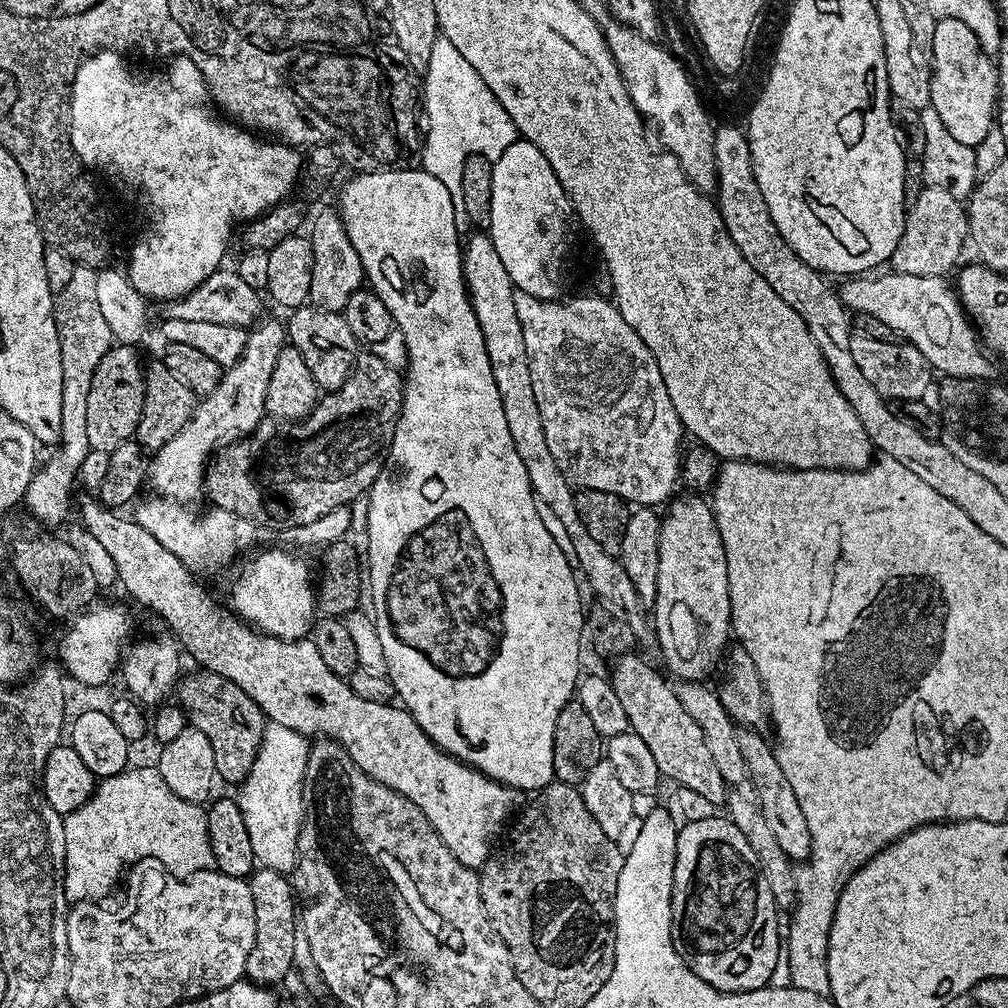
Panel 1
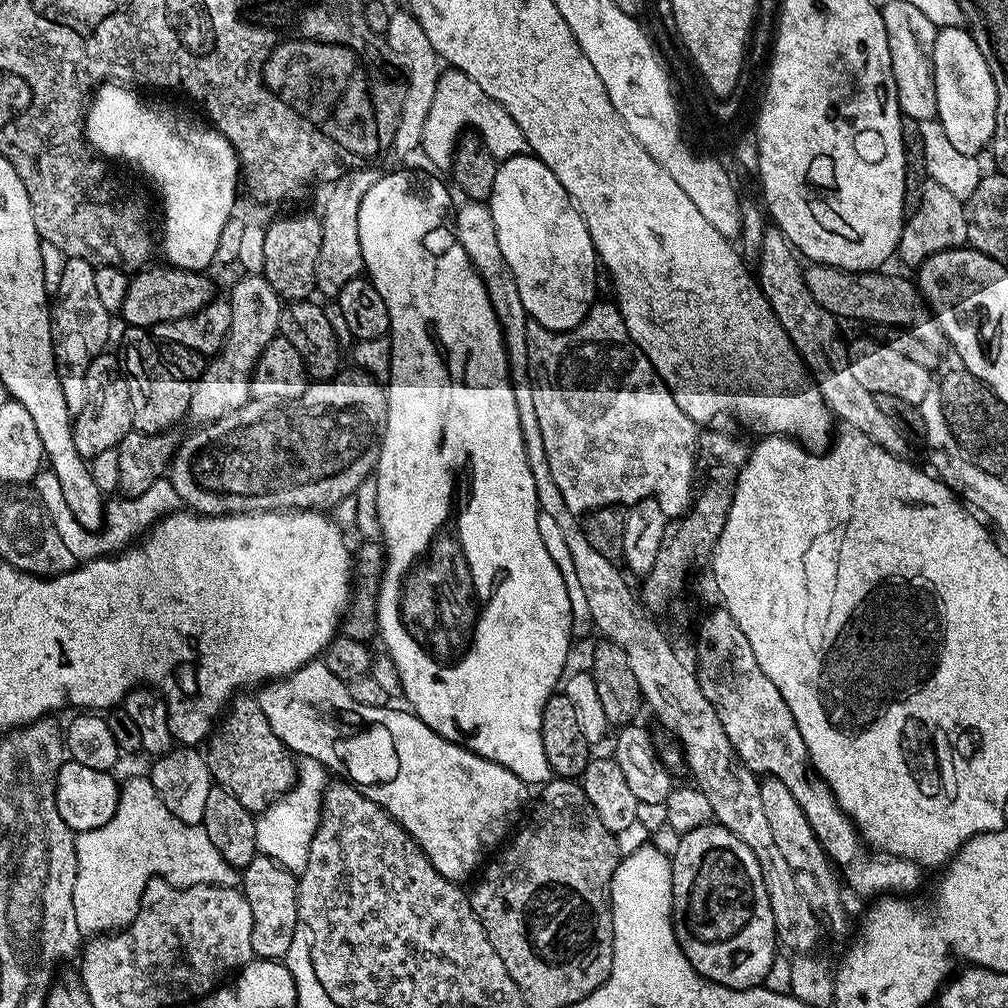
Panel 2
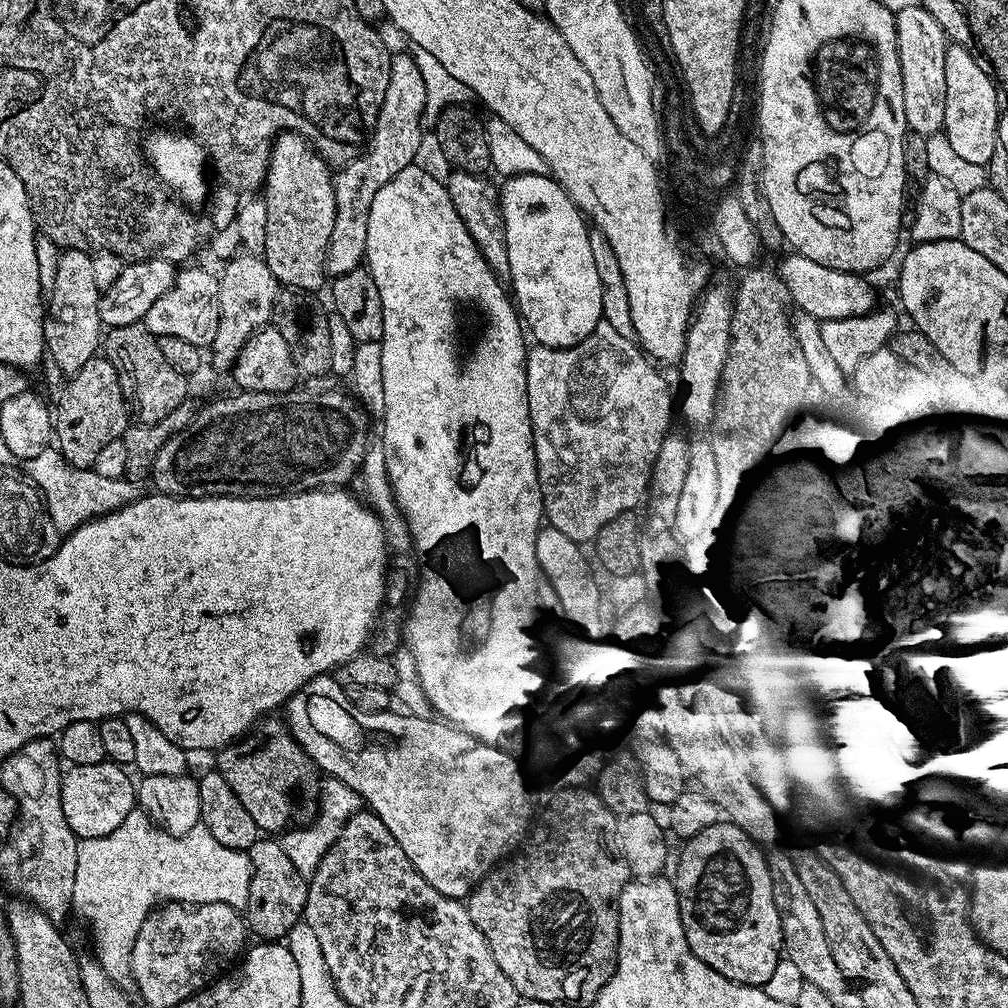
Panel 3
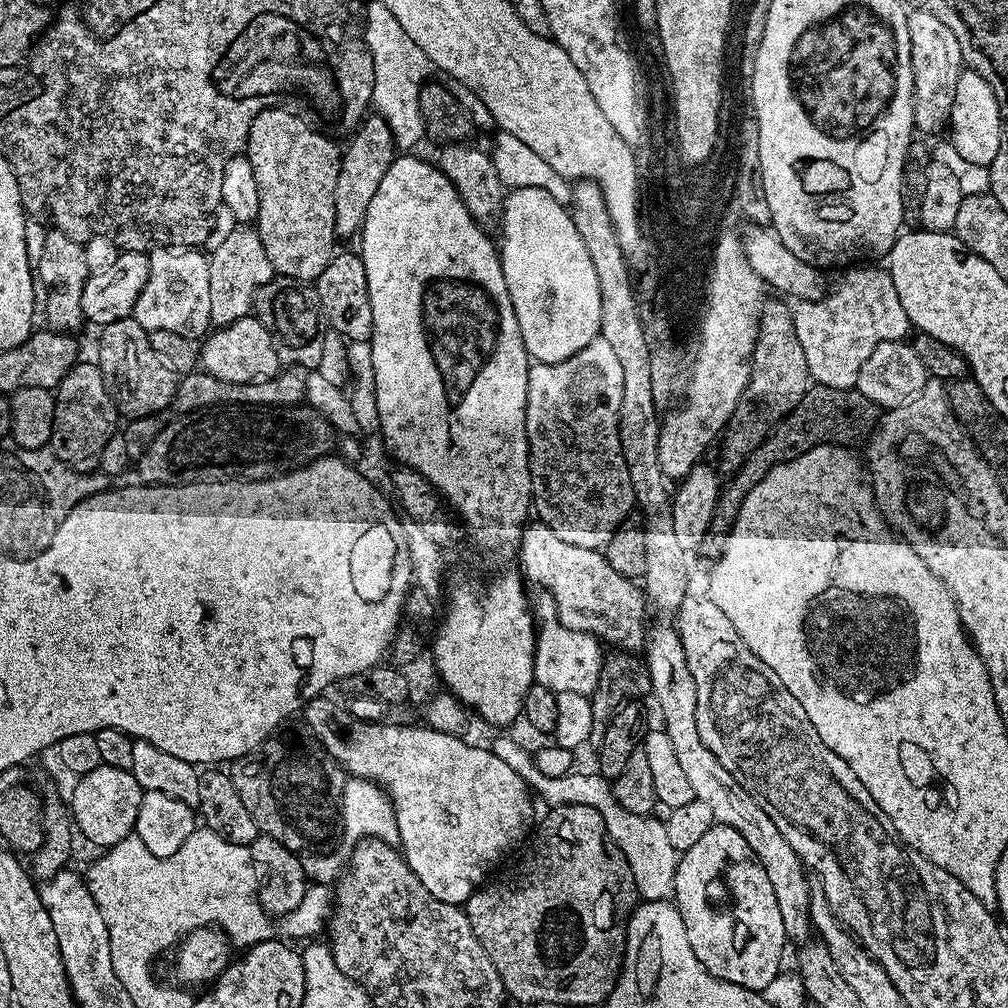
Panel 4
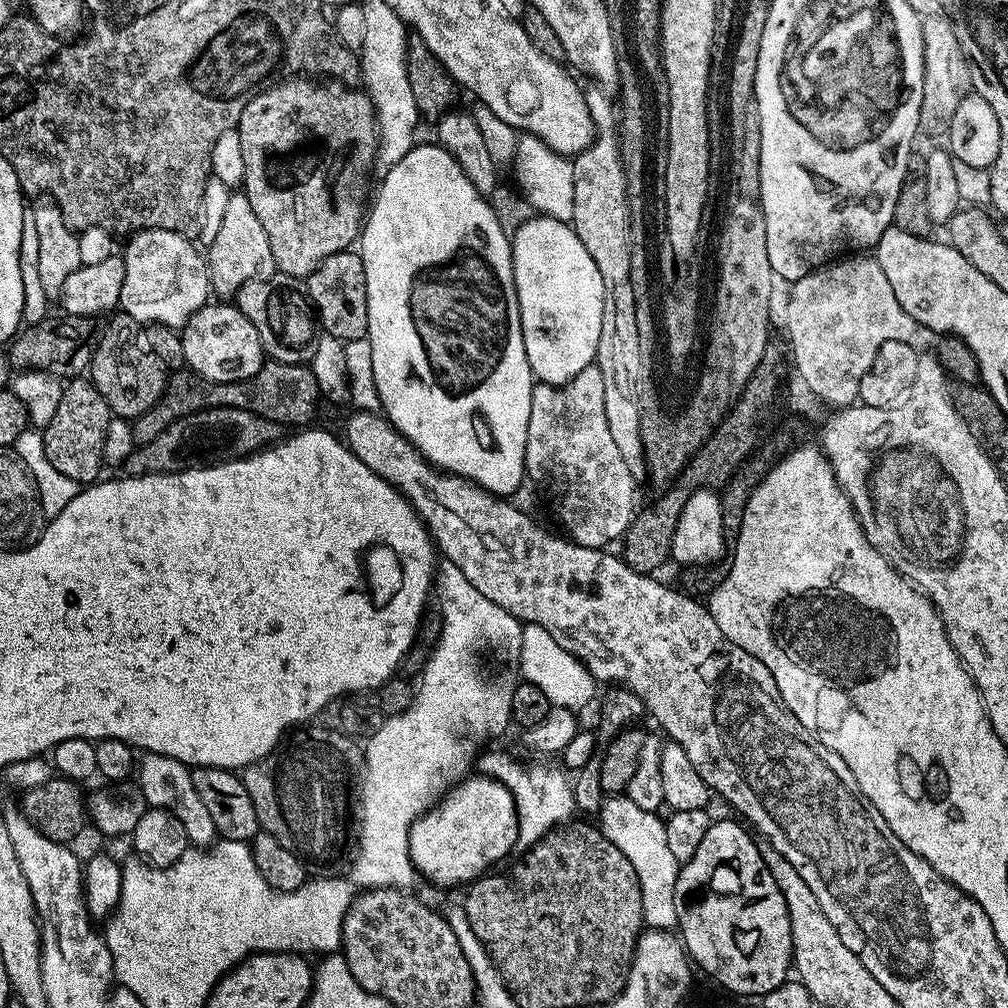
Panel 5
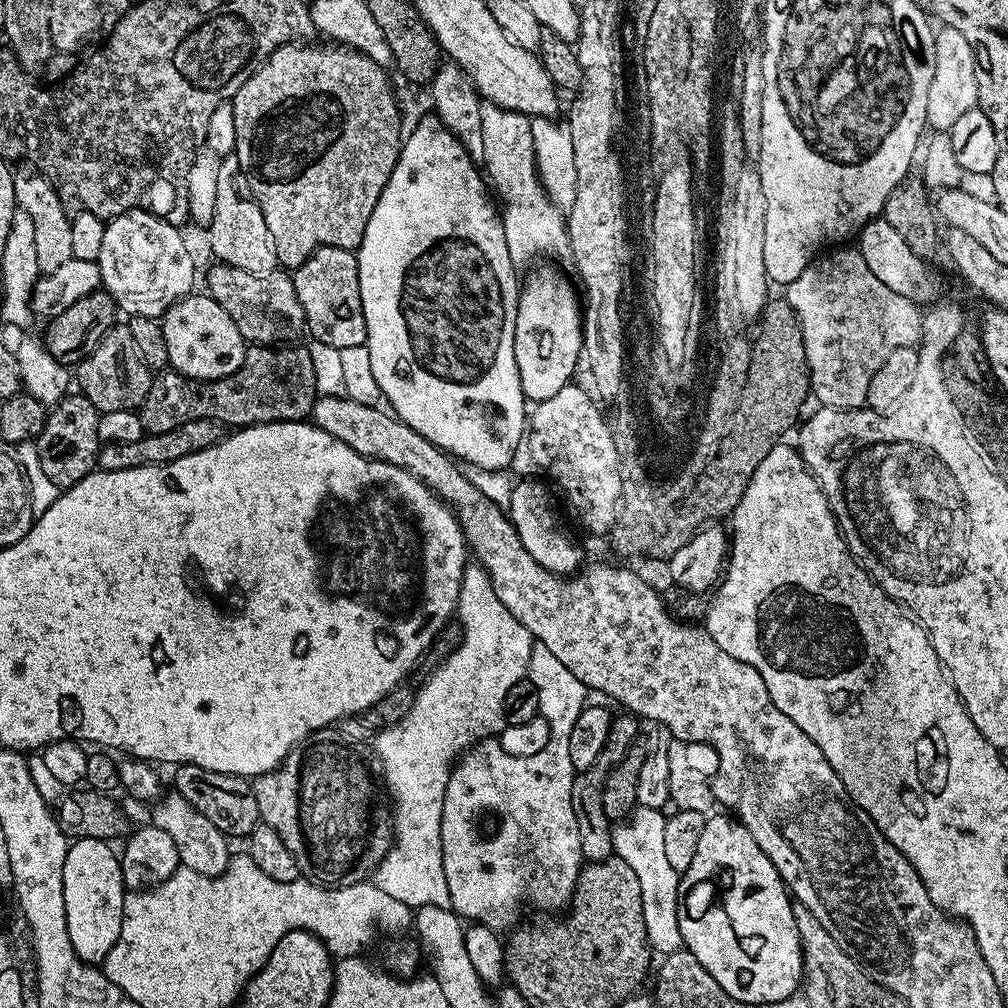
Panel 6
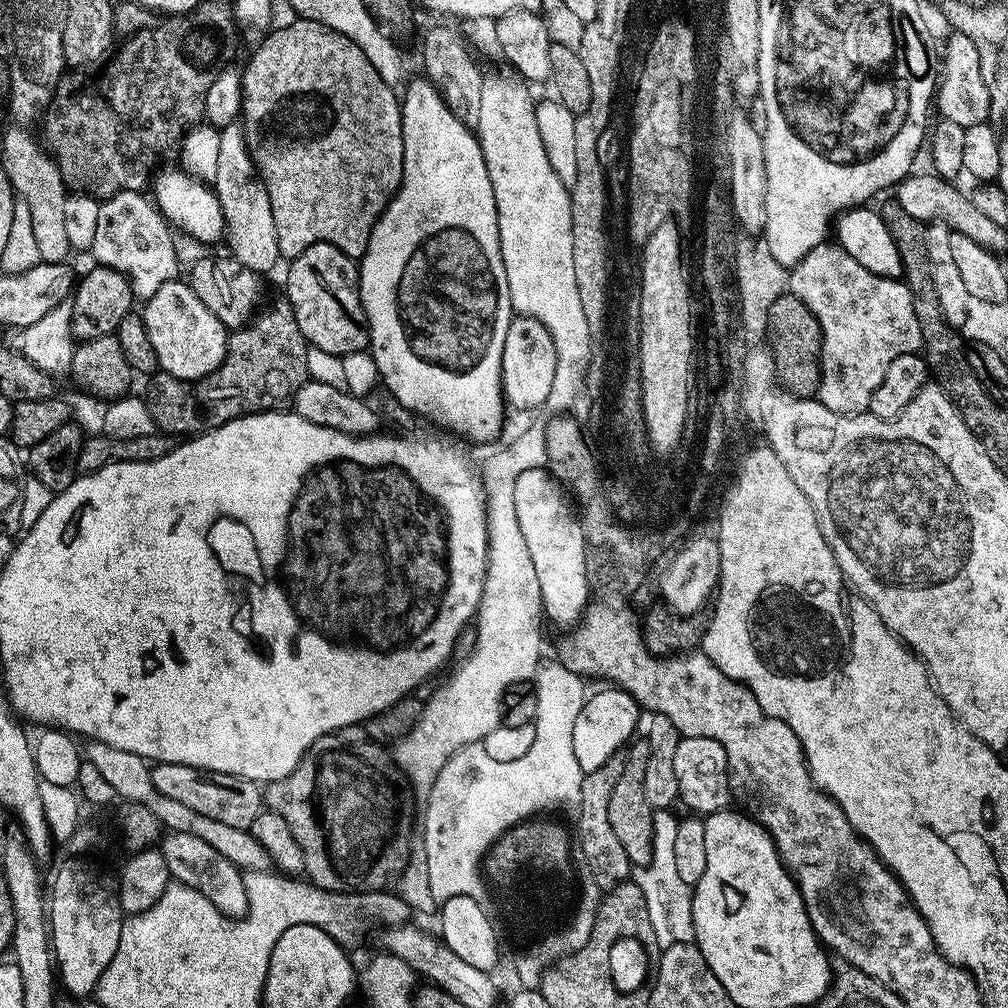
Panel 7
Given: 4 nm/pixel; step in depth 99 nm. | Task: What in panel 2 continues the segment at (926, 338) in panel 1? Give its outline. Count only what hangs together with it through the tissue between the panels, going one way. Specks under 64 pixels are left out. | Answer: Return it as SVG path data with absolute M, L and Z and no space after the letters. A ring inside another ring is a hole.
M812 264L804 268L804 281L814 294L816 301L837 318L848 320L869 320L869 325L895 324L911 329L926 345L937 350L945 347L944 332L938 326L936 317L925 307L919 287L900 276L879 276L879 271L847 272L841 268L827 268L824 264Z

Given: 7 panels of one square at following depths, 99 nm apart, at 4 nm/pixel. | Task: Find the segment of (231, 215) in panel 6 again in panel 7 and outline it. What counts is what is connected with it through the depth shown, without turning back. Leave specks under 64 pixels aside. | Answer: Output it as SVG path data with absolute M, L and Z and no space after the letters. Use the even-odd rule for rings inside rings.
M239 123L220 129L218 143L218 174L214 191L224 215L227 251L243 268L265 274L282 260L278 250L278 234L274 230L274 214L270 210L270 194L266 194L266 186L261 182L256 164L248 153L244 129Z

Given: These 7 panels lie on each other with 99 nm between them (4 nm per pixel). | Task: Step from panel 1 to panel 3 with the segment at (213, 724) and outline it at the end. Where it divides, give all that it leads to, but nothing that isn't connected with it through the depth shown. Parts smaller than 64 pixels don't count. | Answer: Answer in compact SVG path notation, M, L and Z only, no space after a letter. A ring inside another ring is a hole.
M268 718L259 725L260 733L245 735L215 753L215 771L226 778L230 790L238 794L238 802L246 806L250 818L261 833L280 834L293 826L303 826L315 819L320 801L322 773L316 763L302 750L291 732L276 718Z

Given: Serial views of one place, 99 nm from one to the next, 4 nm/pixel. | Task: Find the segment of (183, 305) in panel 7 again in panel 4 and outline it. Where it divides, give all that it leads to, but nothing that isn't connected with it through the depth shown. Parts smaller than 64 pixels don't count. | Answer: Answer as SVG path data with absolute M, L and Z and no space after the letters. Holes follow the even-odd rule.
M252 314L238 318L238 322L233 324L209 331L203 344L198 352L199 363L203 371L209 372L222 382L231 384L262 382L274 378L282 368L278 354L274 350L270 330L266 330L266 326L262 326L262 322Z

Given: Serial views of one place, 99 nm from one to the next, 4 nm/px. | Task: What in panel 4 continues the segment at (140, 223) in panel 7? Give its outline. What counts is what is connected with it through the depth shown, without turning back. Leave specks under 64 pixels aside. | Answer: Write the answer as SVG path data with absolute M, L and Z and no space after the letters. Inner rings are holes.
M153 247L147 253L150 274L146 278L146 286L142 286L142 294L138 294L138 302L134 302L131 319L137 320L149 333L170 330L193 342L199 341L212 324L210 270L208 256L202 253L190 248Z

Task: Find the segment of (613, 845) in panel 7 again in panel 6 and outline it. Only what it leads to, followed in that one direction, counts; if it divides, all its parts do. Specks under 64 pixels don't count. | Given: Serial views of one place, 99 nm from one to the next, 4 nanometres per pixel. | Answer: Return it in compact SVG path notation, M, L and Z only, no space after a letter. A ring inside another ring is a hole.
M632 714L613 715L610 734L606 734L606 743L602 745L602 751L598 758L594 758L591 766L586 766L586 770L577 772L574 778L574 786L570 790L570 802L574 802L574 818L578 818L578 835L582 838L582 854L585 861L595 862L609 859L613 855L612 851L612 829L613 821L609 820L606 810L602 810L602 790L606 778L626 758L632 744L637 743L640 732L641 721Z

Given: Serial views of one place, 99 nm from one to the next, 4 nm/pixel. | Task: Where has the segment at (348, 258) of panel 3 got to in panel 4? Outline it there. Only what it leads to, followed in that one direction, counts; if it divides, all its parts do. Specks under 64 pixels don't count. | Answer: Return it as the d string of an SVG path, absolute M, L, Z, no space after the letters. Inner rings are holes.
M369 115L361 123L360 127L356 129L351 139L347 141L347 143L349 142L348 148L346 144L346 147L343 149L338 182L334 186L334 226L336 227L337 237L352 236L355 232L357 235L363 229L366 210L370 210L370 201L378 190L378 182L382 182L386 170L392 165L392 161L398 155L398 145L393 125L391 123L388 125L386 120L383 115Z

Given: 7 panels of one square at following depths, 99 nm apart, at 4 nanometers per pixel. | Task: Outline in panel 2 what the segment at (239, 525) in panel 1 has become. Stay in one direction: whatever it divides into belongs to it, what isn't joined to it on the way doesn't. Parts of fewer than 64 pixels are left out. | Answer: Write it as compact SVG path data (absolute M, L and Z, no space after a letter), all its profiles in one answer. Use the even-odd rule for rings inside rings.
M51 470L37 472L34 491L40 503L43 504L54 530L58 530L58 538L62 538L62 543L65 544L66 550L70 550L70 554L74 554L74 558L78 562L85 559L84 544L88 547L87 555L92 558L111 553L113 550L123 549L129 541L139 537L141 533L151 528L157 520L165 516L171 516L182 504L174 490L174 486L166 478L162 478L137 496L121 495L119 497L120 500L109 499L104 506L102 531L86 532L84 527L78 522L78 518L74 518L74 514L70 514L70 506L66 506L66 497L62 494L62 485L58 483L57 473ZM131 536L136 537L131 538Z

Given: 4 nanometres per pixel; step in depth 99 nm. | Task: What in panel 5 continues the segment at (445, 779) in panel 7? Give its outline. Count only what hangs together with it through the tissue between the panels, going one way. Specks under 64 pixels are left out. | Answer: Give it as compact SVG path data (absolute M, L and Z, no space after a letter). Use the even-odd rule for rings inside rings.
M524 624L520 639L520 672L527 683L538 686L542 694L546 694L549 705L558 708L581 710L597 695L598 681L590 674L575 656L569 654L558 642L554 642L554 634L537 624ZM492 752L488 761L477 759L474 768L477 773L487 773L493 780L500 780L510 790L516 803L518 841L521 845L537 844L547 832L567 825L573 819L572 812L574 813L576 803L572 797L572 784L564 781L565 773L559 767L556 769L548 764L519 764L504 752Z

